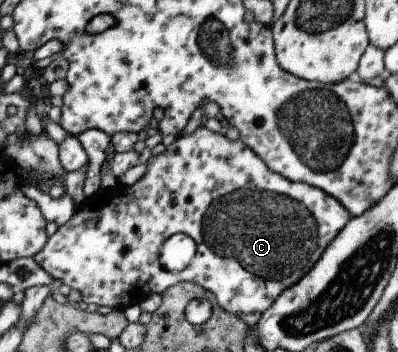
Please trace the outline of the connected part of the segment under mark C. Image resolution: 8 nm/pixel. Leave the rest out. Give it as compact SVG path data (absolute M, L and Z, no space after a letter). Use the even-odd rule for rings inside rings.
M199 126L189 135L180 134L167 145L163 152L152 155L146 161L146 169L142 177L130 186L116 183L114 187L97 190L92 196L87 196L75 208L73 215L63 224L57 226L52 236L47 237L41 249L31 258L53 280L61 281L68 288L80 293L80 305L93 303L101 307L111 307L112 310L122 311L130 305L138 305L150 293L162 294L168 287L177 281L196 283L204 290L215 296L218 306L230 313L261 313L265 311L273 300L286 287L293 285L305 272L320 258L328 243L339 233L339 230L349 221L349 212L333 196L303 182L292 182L282 175L271 171L239 138L229 141L224 135L208 131ZM173 234L183 234L190 237L195 243L195 255L181 270L170 272L165 270L158 260L160 247Z

